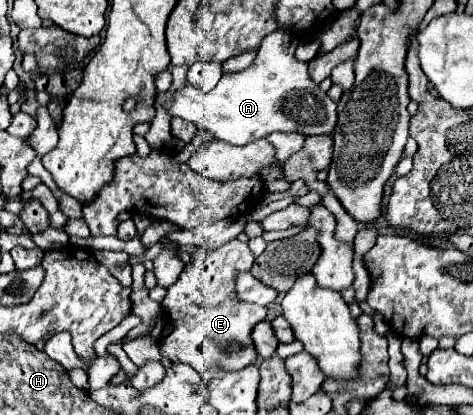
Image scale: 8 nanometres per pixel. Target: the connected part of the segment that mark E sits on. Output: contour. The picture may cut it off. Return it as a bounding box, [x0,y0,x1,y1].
[159,239,267,371]

